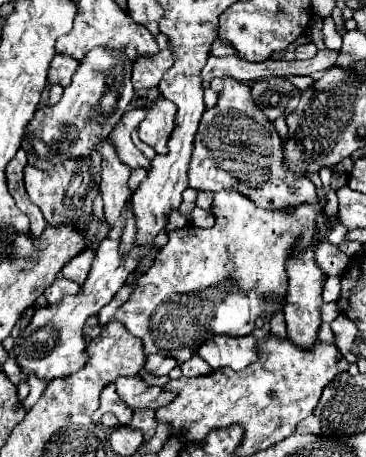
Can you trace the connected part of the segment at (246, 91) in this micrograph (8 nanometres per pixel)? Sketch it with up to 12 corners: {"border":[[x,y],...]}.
{"border":[[224,78],[196,132],[190,188],[262,208],[318,202],[250,86]]}

